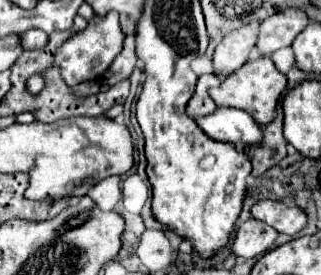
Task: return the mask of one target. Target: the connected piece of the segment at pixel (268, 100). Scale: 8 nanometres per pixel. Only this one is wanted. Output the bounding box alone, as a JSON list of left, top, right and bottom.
[209,57,287,125]

